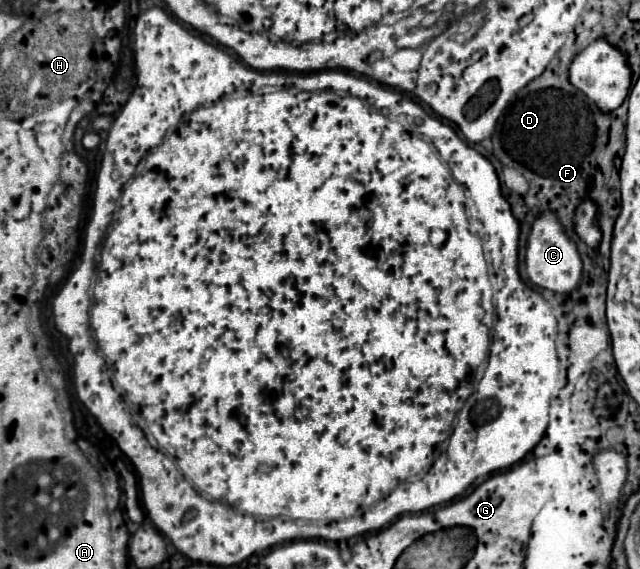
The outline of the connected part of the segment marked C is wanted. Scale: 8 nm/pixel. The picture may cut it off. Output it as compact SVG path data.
M551 211L541 213L531 225L531 233L527 237L525 263L528 278L533 285L539 285L555 293L569 293L579 285L583 269L579 251L575 243L565 235L557 215Z

